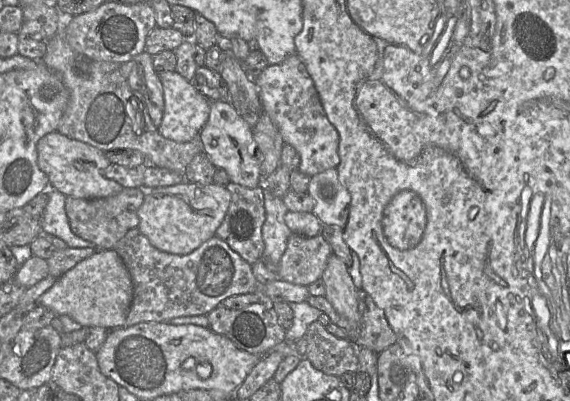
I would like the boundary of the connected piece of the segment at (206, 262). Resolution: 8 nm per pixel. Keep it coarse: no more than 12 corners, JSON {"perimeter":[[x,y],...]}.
{"perimeter":[[136,227],[113,249],[133,283],[123,327],[207,315],[257,290],[216,236],[187,255]]}

